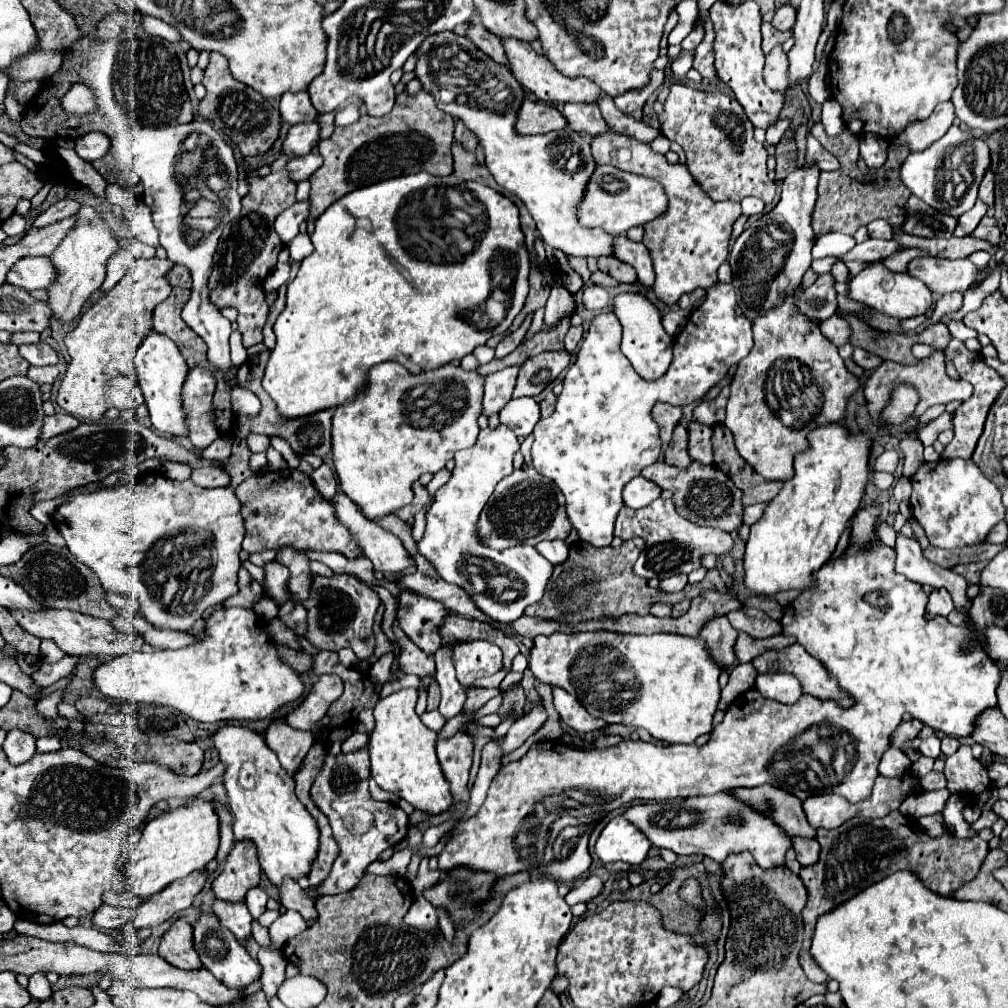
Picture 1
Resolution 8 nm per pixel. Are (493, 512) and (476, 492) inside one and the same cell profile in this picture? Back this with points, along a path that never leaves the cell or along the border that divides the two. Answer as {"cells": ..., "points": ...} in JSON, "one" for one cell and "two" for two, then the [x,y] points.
{"cells":"two","points":[[512,473],[505,476],[496,485],[493,495],[489,498],[481,512],[478,523],[479,537],[487,546],[498,551],[511,548]]}

